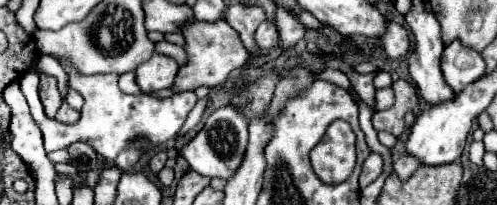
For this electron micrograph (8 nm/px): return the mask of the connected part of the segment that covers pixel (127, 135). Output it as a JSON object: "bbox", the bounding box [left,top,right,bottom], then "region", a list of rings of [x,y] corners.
{"bbox":[20,61,198,159],"region":[[[60,61],[60,65],[66,69],[66,73],[72,81],[72,87],[84,97],[82,117],[74,125],[66,125],[54,119],[54,127],[52,127],[52,123],[50,127],[51,121],[42,109],[42,103],[38,97],[40,75],[36,71],[30,71],[24,77],[20,77],[20,87],[28,101],[30,113],[44,135],[46,153],[64,149],[76,141],[86,141],[88,145],[94,147],[96,153],[100,153],[102,157],[110,157],[110,159],[136,141],[146,141],[148,145],[144,147],[144,153],[150,153],[164,141],[178,135],[178,131],[182,129],[182,125],[186,121],[186,115],[192,111],[192,107],[198,101],[192,91],[178,93],[170,99],[156,99],[150,95],[126,95],[118,89],[118,75],[82,75],[76,69],[70,69],[70,65],[66,65],[66,61]]]}

